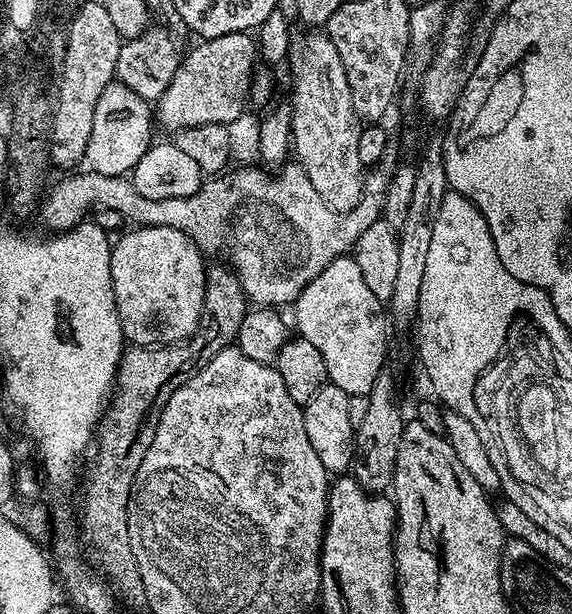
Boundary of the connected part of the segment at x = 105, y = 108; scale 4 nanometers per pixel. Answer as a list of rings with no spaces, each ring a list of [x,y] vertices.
[[[114,80],[103,88],[99,104],[95,104],[95,120],[91,120],[91,140],[87,140],[84,161],[88,173],[116,178],[128,175],[135,164],[143,160],[150,146],[154,145],[153,126],[155,127],[155,118],[150,103],[135,96],[135,92],[131,92],[131,88],[122,82]]]

